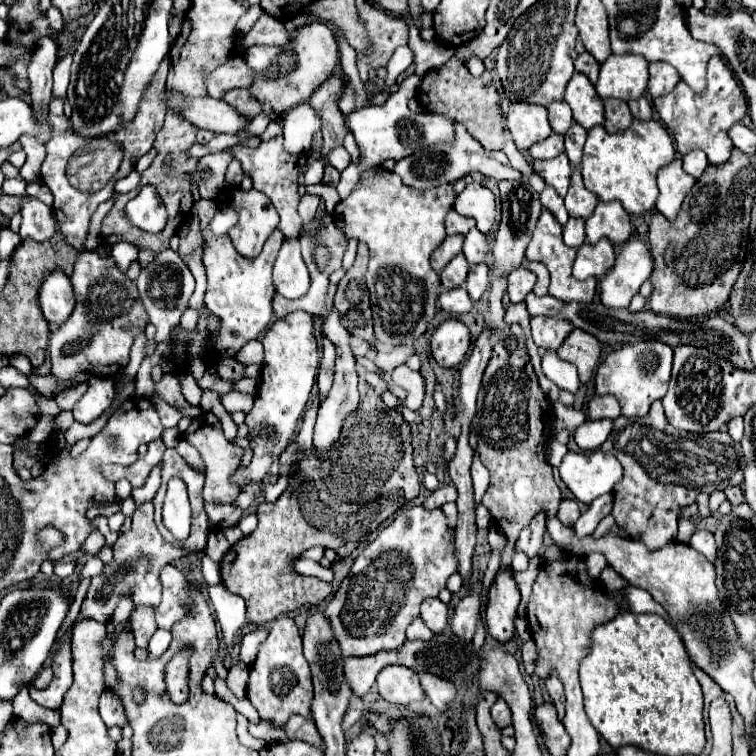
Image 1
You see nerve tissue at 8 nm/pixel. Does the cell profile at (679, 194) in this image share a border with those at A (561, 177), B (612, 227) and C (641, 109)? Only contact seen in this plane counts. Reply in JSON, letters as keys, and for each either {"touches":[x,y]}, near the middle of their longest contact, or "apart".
{"A":"apart","B":"apart","C":"apart"}

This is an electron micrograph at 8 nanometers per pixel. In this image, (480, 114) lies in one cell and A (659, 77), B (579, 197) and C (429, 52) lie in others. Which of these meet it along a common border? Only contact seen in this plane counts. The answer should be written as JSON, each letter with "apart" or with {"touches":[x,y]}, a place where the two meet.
{"A":"apart","B":"apart","C":{"touches":[437,67]}}

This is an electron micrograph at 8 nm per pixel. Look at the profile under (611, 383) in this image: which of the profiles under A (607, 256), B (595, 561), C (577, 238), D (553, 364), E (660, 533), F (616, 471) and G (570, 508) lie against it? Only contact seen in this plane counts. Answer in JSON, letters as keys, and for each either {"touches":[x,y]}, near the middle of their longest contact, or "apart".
{"A":"apart","B":"apart","C":"apart","D":"apart","E":{"touches":[645,415]},"F":"apart","G":"apart"}

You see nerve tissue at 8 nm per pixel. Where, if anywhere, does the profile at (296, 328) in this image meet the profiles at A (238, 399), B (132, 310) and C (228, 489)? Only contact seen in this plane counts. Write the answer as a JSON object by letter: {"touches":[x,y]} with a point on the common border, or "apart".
{"A":{"touches":[253,404]},"B":"apart","C":{"touches":[234,482]}}

